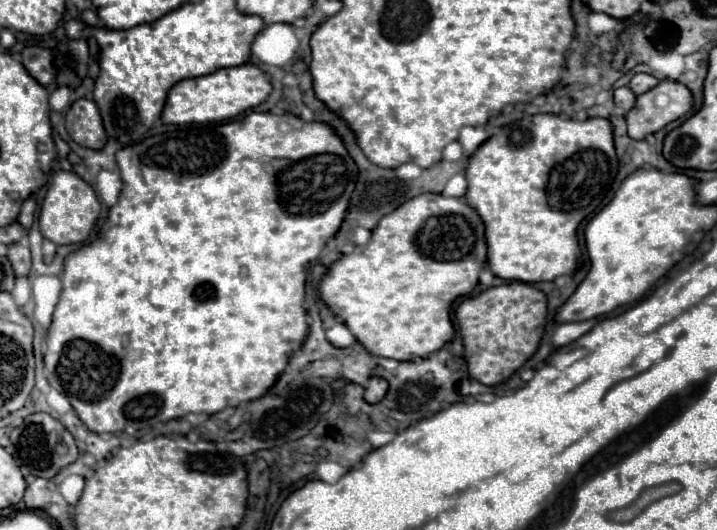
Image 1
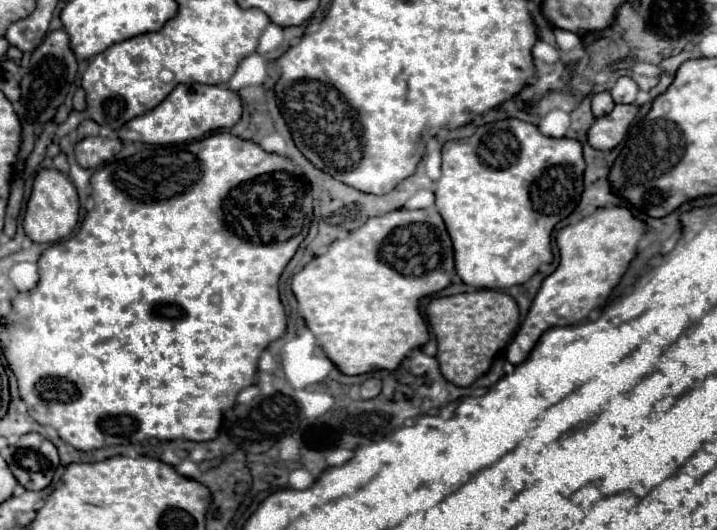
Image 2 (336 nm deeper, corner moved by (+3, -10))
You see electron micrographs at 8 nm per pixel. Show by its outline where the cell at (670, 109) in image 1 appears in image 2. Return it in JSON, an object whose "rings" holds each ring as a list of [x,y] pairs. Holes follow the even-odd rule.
{"rings":[[[615,105],[609,115],[597,117],[595,123],[587,131],[587,143],[593,149],[613,149],[619,145],[629,129],[629,123],[635,119],[635,105]]]}

